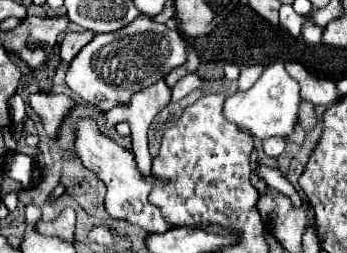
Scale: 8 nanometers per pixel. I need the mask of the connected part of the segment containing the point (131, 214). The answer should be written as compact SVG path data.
M84 119L78 121L76 125L76 151L82 159L82 163L94 171L108 187L108 195L106 195L106 209L112 217L116 219L126 219L134 225L144 227L148 233L158 233L158 231L168 231L172 229L172 223L168 223L162 213L150 205L148 195L154 187L154 183L158 183L154 179L154 175L142 175L142 171L136 165L136 159L132 153L128 153L126 149L122 149L120 145L116 145L114 141L110 141L108 137L104 137L98 129L96 123L92 119Z

